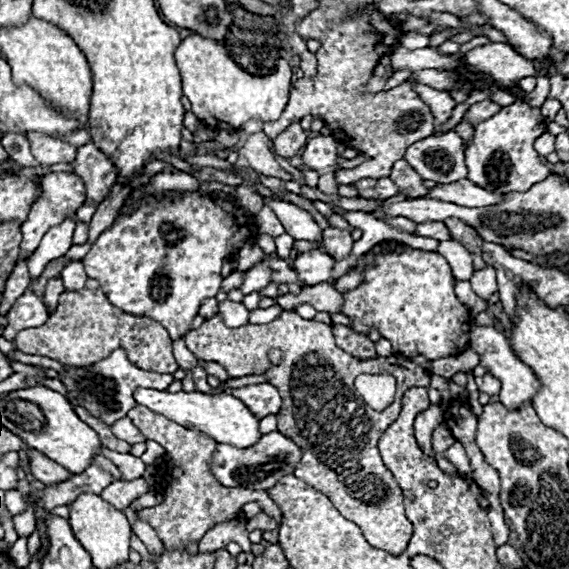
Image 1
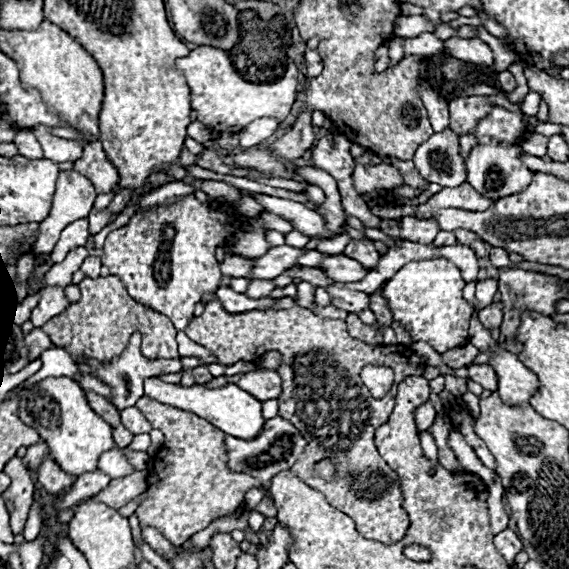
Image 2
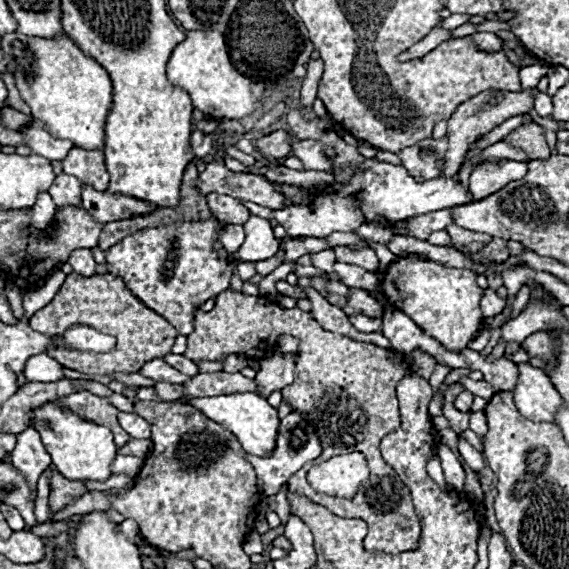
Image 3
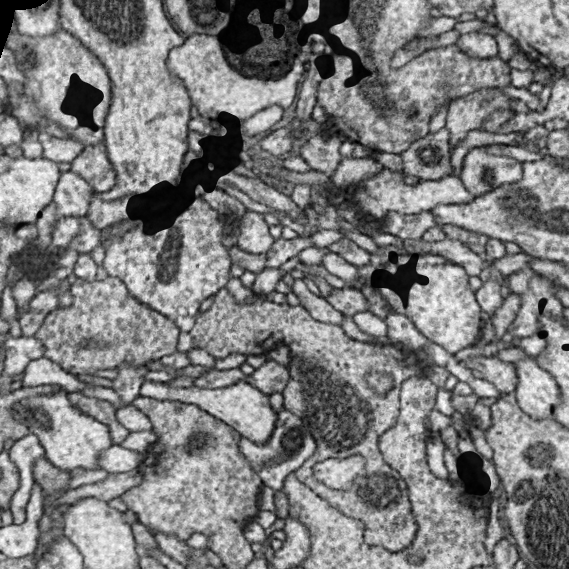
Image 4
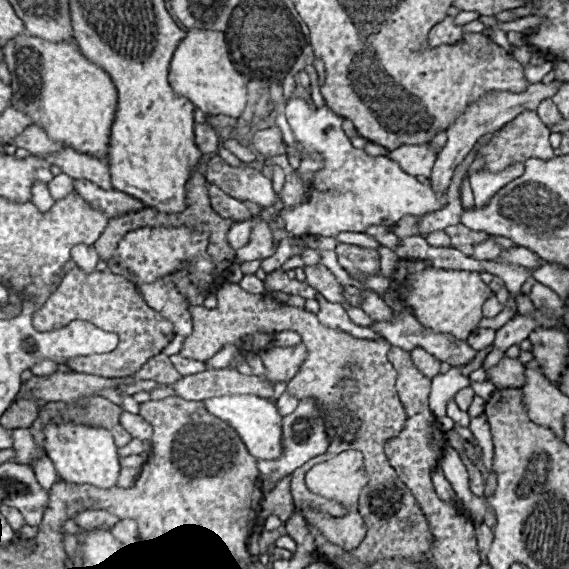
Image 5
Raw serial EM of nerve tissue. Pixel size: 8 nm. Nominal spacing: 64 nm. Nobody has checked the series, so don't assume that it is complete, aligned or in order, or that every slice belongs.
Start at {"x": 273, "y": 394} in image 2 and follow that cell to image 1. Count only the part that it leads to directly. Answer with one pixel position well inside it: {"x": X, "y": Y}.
{"x": 262, "y": 398}

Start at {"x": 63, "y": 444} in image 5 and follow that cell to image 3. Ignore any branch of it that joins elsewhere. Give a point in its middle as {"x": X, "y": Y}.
{"x": 82, "y": 451}

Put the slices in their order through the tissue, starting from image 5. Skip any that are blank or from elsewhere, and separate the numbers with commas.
5, 3, 4, 2, 1

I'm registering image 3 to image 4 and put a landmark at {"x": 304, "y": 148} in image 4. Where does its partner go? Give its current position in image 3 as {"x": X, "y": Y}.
{"x": 306, "y": 150}

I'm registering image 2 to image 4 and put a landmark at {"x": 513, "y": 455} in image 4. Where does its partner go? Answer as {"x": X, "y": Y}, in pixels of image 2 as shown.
{"x": 506, "y": 449}

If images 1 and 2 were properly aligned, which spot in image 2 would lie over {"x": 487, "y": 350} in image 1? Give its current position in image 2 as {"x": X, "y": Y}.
{"x": 481, "y": 348}

